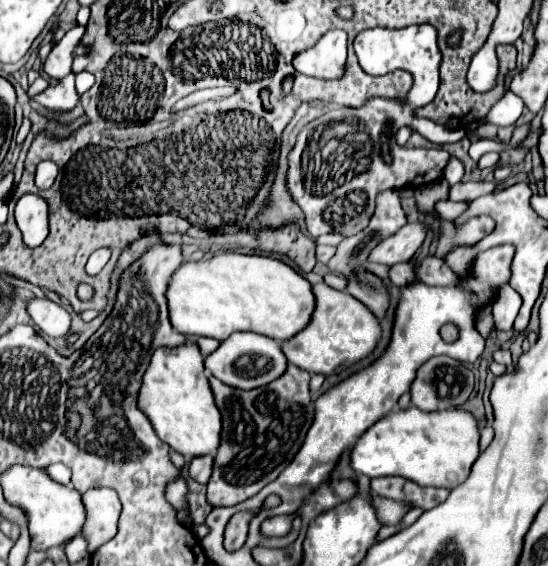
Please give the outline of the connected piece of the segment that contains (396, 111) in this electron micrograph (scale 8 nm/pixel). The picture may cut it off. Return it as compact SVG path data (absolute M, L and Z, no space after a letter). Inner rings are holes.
M372 98L360 108L340 108L324 112L324 116L306 124L296 138L292 152L288 154L286 188L292 200L302 208L308 234L312 238L334 232L342 236L354 236L366 228L376 194L388 188L416 188L442 178L450 154L438 150L402 148L396 144L396 130L402 126L414 126L434 144L458 142L466 136L465 130L444 128L441 124L416 116L416 110L408 100ZM362 192L364 202L350 202L348 194Z

